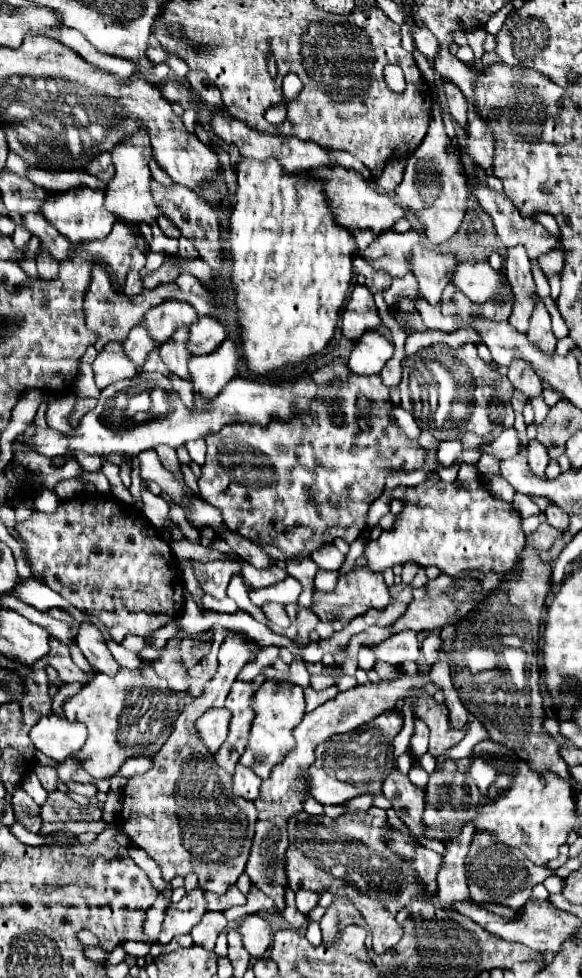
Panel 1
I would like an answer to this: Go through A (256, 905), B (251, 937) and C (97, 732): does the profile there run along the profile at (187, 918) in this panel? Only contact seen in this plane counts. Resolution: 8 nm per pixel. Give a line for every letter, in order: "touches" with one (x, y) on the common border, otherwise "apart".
A: apart
B: apart
C: apart

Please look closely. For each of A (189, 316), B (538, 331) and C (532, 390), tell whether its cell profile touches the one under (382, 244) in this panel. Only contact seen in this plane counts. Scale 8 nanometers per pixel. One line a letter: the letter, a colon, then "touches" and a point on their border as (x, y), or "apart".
A: apart
B: apart
C: apart

